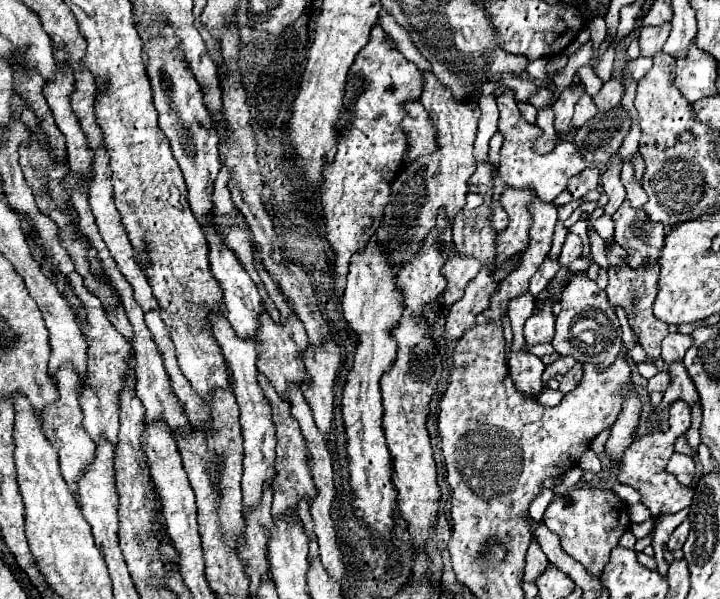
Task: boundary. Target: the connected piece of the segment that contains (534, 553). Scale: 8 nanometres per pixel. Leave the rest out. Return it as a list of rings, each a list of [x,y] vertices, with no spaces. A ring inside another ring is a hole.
[[[531,541],[529,549],[527,549],[527,565],[525,565],[523,581],[534,583],[535,577],[539,573],[543,573],[548,565],[549,561],[547,561],[547,557],[542,549],[539,549],[537,541]]]

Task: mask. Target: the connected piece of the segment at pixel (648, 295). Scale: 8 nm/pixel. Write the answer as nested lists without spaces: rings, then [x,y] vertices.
[[[617,245],[607,249],[607,259],[611,263],[611,267],[609,267],[609,285],[605,289],[607,299],[609,299],[611,305],[621,305],[627,311],[629,325],[631,325],[633,333],[637,335],[639,345],[649,355],[649,361],[639,363],[637,369],[645,379],[651,379],[657,373],[657,367],[653,365],[653,361],[661,355],[661,341],[669,335],[667,323],[655,319],[655,315],[653,315],[653,301],[655,301],[655,295],[657,295],[659,265],[655,265],[655,269],[627,269],[627,265],[623,265],[623,249],[619,249]]]

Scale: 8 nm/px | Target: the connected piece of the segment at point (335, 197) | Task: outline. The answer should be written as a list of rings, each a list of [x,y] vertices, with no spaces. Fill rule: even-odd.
[[[375,25],[371,41],[355,59],[349,77],[361,75],[369,81],[367,89],[355,101],[351,113],[353,121],[343,131],[337,143],[337,155],[333,163],[323,165],[323,217],[327,229],[327,241],[335,253],[335,293],[343,295],[345,277],[351,257],[363,251],[379,227],[383,209],[389,201],[391,183],[403,167],[403,153],[407,139],[403,137],[401,121],[407,115],[403,111],[405,101],[417,101],[423,91],[421,71],[407,61],[397,49],[387,45],[387,35],[381,25]]]

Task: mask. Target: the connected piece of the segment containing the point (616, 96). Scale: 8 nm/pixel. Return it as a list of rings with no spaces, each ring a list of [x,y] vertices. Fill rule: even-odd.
[[[611,79],[607,83],[603,83],[603,89],[593,97],[593,103],[597,105],[597,111],[605,113],[613,107],[617,107],[623,99],[623,83],[617,81],[617,79]]]

